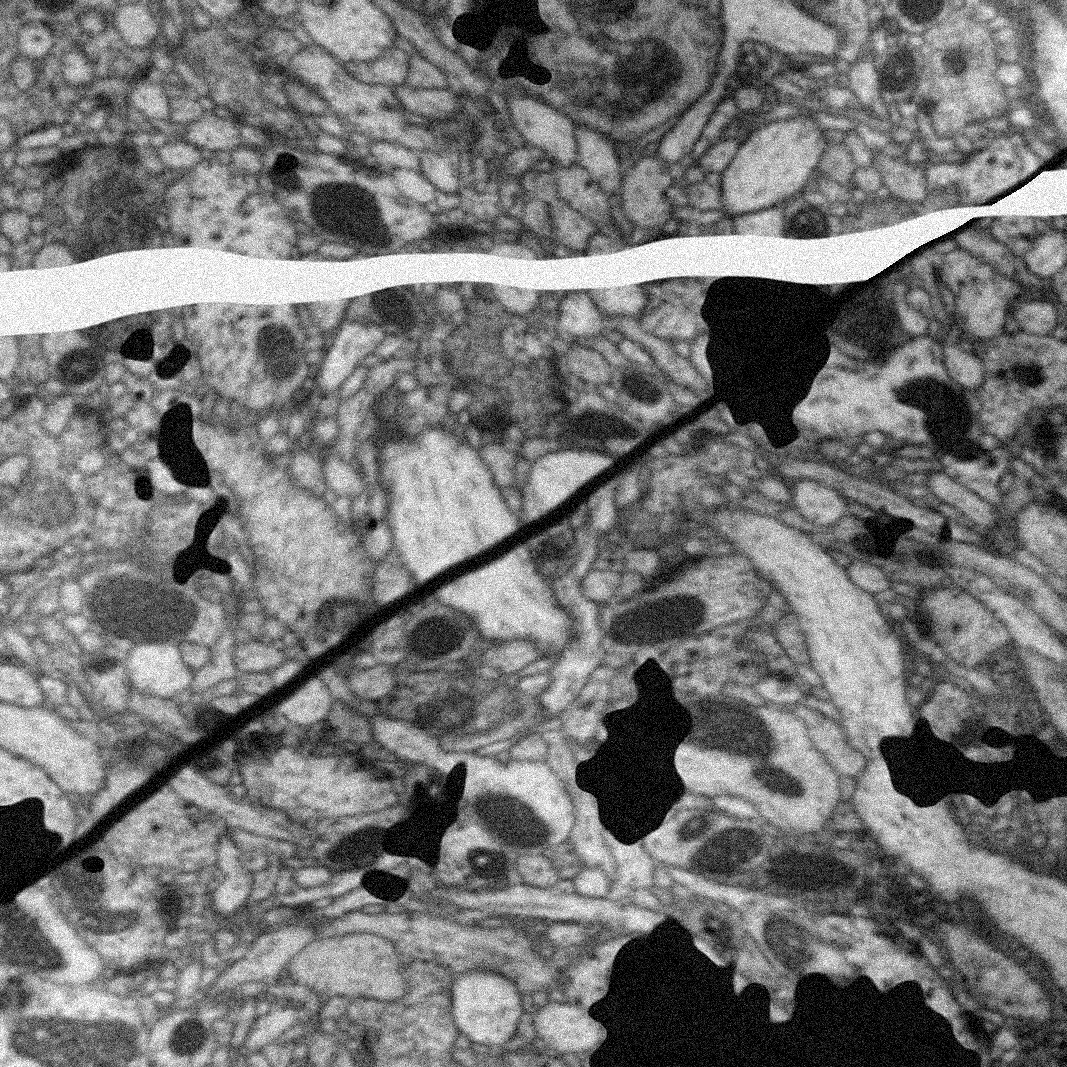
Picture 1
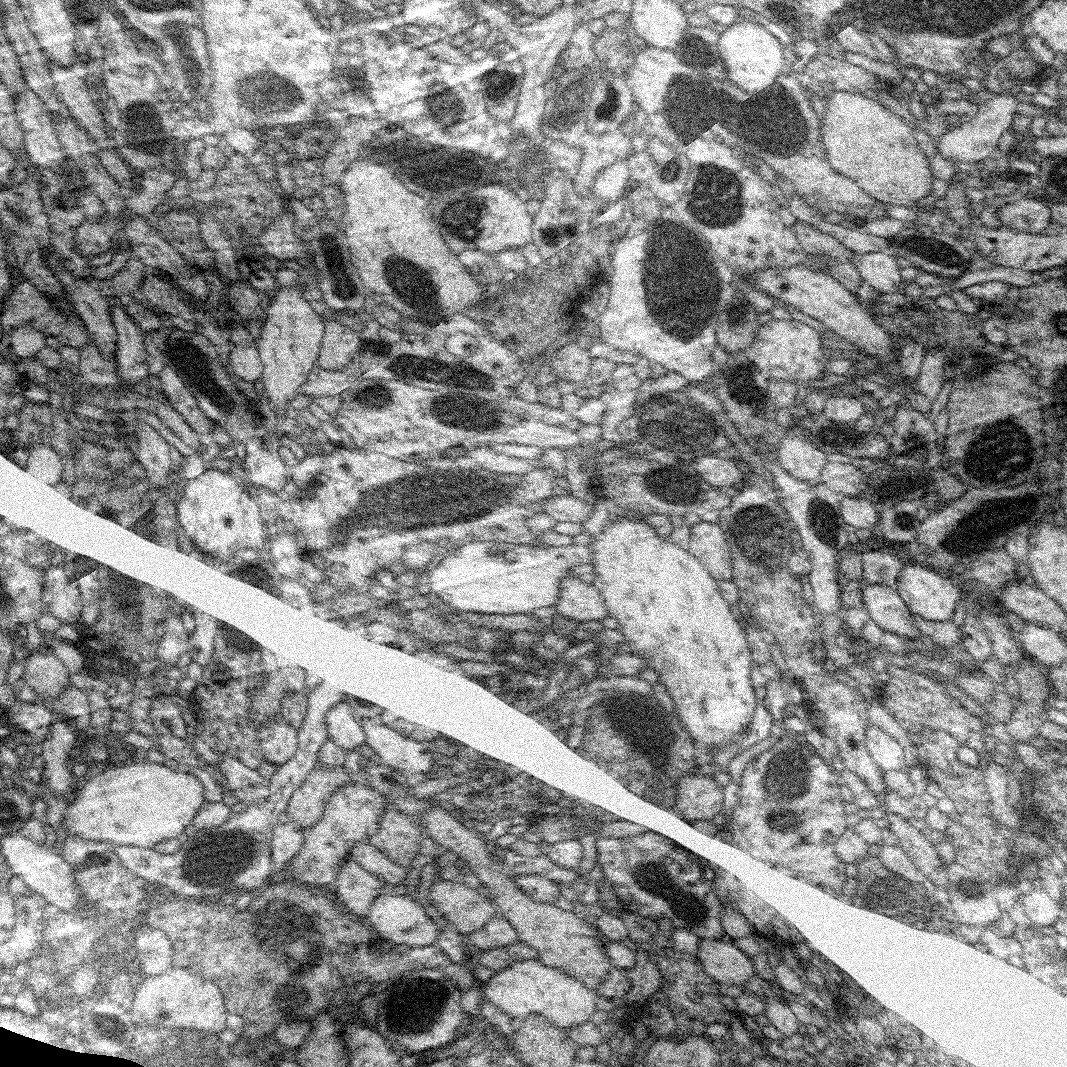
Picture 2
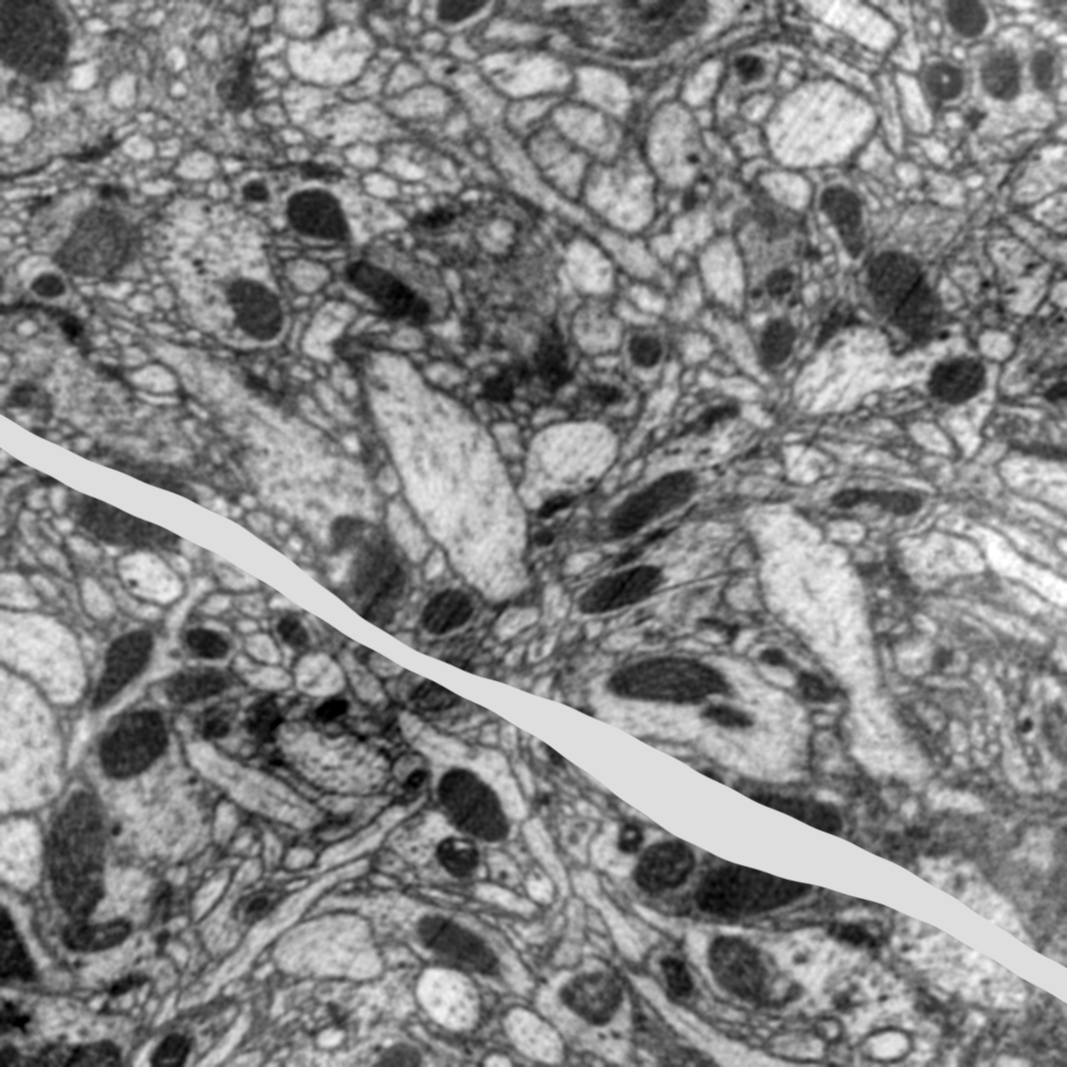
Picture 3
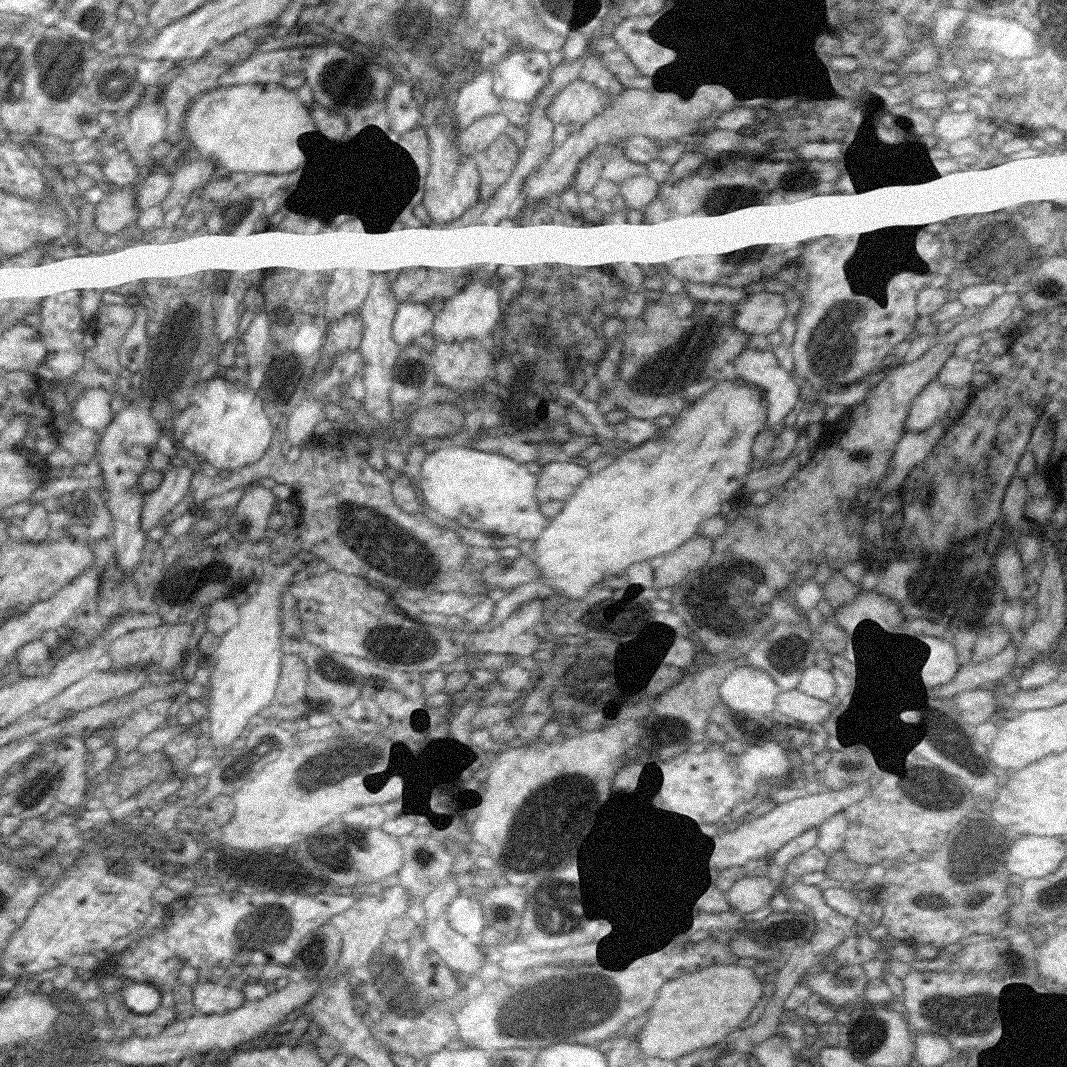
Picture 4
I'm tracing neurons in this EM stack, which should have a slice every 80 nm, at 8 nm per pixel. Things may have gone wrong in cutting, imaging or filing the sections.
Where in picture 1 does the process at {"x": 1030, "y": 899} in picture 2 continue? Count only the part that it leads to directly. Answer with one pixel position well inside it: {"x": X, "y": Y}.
{"x": 0, "y": 352}

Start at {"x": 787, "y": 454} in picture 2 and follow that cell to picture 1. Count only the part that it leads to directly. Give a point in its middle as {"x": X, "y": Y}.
{"x": 301, "y": 698}

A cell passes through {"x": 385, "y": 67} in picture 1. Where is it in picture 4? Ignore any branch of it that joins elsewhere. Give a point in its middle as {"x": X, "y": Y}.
{"x": 618, "y": 63}

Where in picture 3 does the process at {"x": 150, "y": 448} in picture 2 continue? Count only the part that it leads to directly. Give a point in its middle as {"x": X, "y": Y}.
{"x": 934, "y": 440}

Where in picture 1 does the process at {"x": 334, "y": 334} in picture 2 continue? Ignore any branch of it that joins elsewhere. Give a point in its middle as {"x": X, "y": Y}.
{"x": 791, "y": 638}

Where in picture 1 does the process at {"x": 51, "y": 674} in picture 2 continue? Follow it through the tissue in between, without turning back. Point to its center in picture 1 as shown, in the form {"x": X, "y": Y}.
{"x": 904, "y": 181}

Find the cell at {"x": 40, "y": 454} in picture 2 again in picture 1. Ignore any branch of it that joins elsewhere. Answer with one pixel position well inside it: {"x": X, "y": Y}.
{"x": 965, "y": 368}

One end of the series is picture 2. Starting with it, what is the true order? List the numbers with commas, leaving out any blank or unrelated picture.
2, 4, 3, 1

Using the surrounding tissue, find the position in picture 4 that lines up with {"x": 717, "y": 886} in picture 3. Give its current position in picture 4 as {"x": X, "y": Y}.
{"x": 285, "y": 867}

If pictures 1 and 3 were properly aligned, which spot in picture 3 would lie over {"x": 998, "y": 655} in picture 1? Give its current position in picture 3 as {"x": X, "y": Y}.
{"x": 973, "y": 588}

